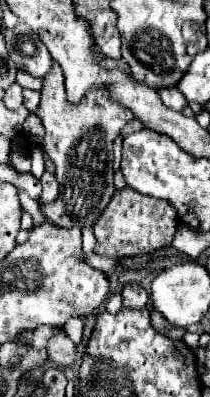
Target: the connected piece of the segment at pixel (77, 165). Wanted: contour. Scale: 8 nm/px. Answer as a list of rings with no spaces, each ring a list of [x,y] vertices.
[[[57,63],[45,75],[41,103],[33,113],[45,125],[43,147],[55,163],[55,177],[59,181],[59,197],[43,207],[43,215],[59,227],[93,227],[115,193],[113,141],[119,137],[121,127],[133,119],[133,113],[111,101],[105,89],[89,91],[79,105],[71,105],[67,101],[61,67]]]

